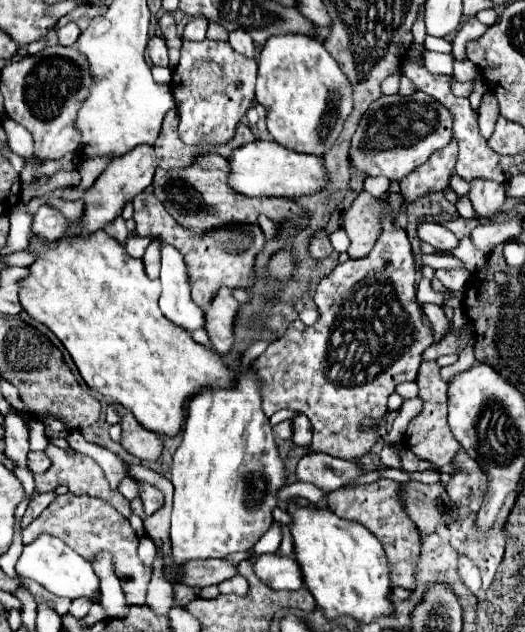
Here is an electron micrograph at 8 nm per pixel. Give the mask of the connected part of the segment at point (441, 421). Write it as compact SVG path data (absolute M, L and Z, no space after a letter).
M422 362L418 372L418 388L420 398L424 400L422 412L408 424L406 430L406 446L420 458L434 462L436 466L446 466L454 458L454 452L458 452L458 440L452 436L448 426L448 404L446 404L446 382L440 378L440 368L436 362Z

